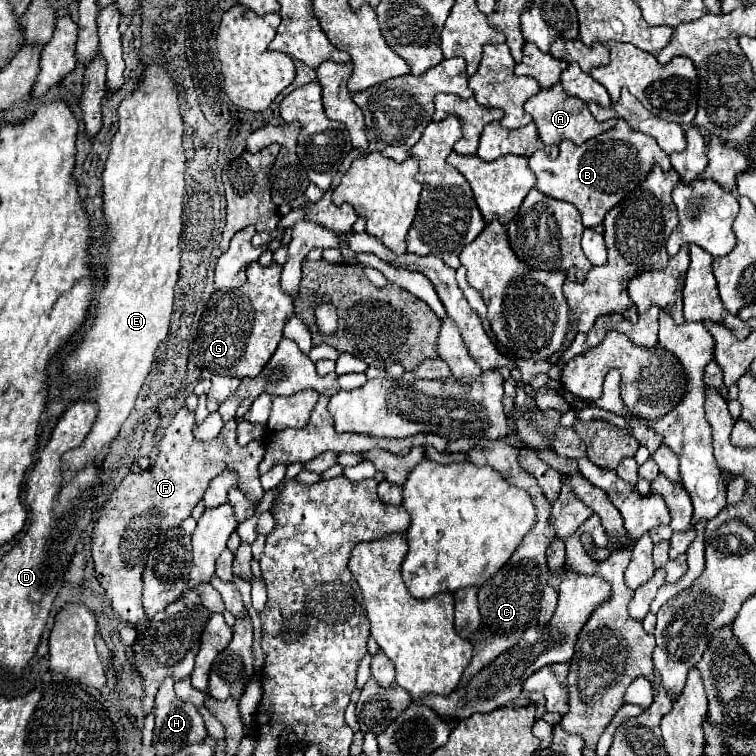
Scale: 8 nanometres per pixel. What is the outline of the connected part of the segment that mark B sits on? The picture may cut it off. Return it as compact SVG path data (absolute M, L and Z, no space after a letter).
M618 120L612 130L580 146L570 140L564 140L560 144L558 158L550 158L544 150L536 150L530 156L530 170L536 174L536 188L550 198L574 204L582 214L582 222L586 228L602 224L606 212L610 212L618 202L622 202L626 194L636 190L656 164L662 170L672 168L670 158L664 150L660 150L656 140L648 134L630 128L626 120Z

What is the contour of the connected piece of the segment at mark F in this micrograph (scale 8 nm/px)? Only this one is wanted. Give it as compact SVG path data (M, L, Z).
M182 408L164 430L164 438L158 444L156 464L146 472L128 474L112 498L104 504L92 536L92 558L98 580L106 588L110 606L118 620L134 626L146 622L142 608L142 573L146 558L162 532L180 526L182 520L190 516L214 476L232 468L238 472L238 488L254 502L262 498L264 490L260 486L258 464L264 456L264 444L254 440L246 446L238 446L236 424L236 418L232 418L214 440L200 442L192 434L194 414Z

